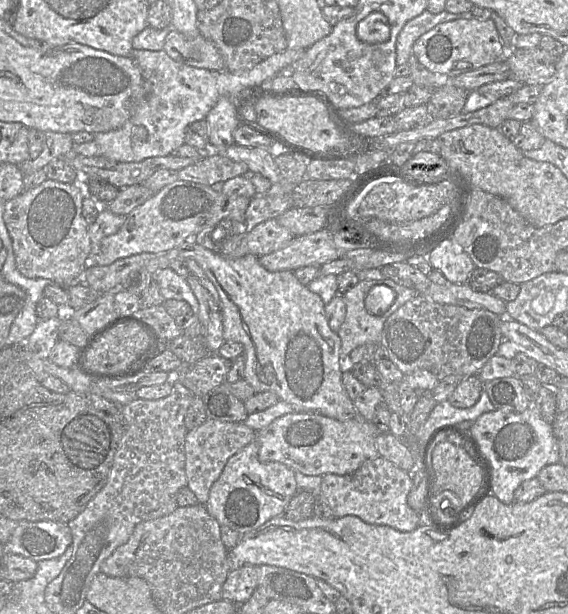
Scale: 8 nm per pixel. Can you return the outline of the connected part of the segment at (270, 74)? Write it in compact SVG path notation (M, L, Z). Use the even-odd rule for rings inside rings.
M287 48L271 55L249 70L230 72L187 66L173 60L164 50L133 49L128 57L135 61L142 76L150 85L150 93L142 103L136 106L133 114L120 128L94 134L100 156L117 162L140 162L151 157L170 155L185 144L186 128L196 121L205 119L221 96L233 98L235 101L243 89L260 83L269 83L282 70L295 65L305 51L304 48ZM136 126L146 128L148 134L145 141L132 137L132 129Z

